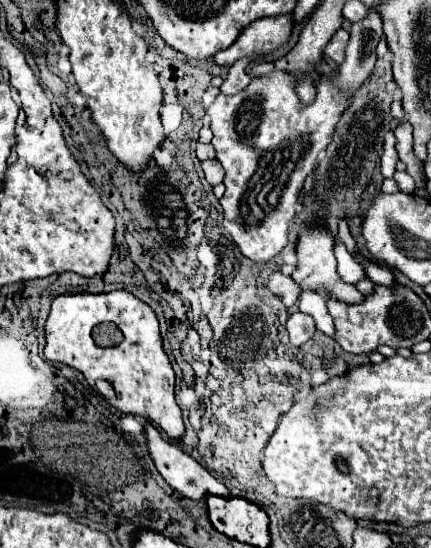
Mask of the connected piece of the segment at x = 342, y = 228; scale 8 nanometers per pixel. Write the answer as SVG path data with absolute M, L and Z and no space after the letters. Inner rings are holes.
M341 220L338 225L338 236L342 242L344 242L348 252L350 252L351 255L353 255L355 252L357 252L359 249L356 246L356 242L349 231L349 226L344 220Z

